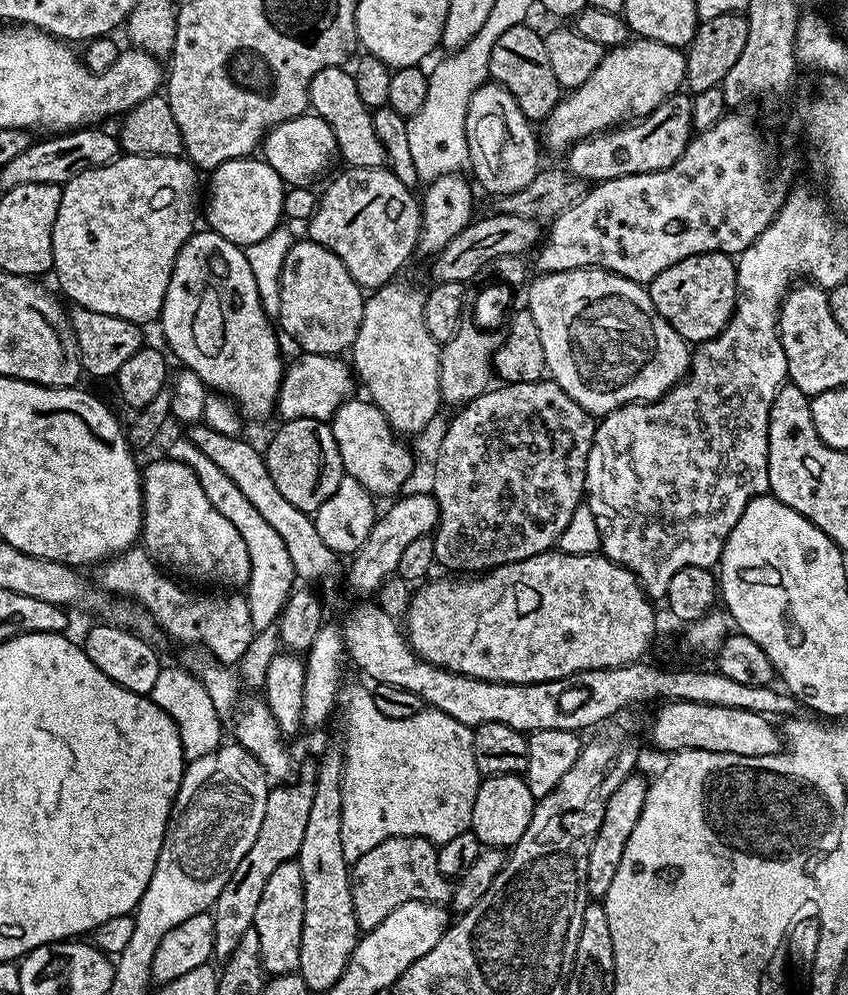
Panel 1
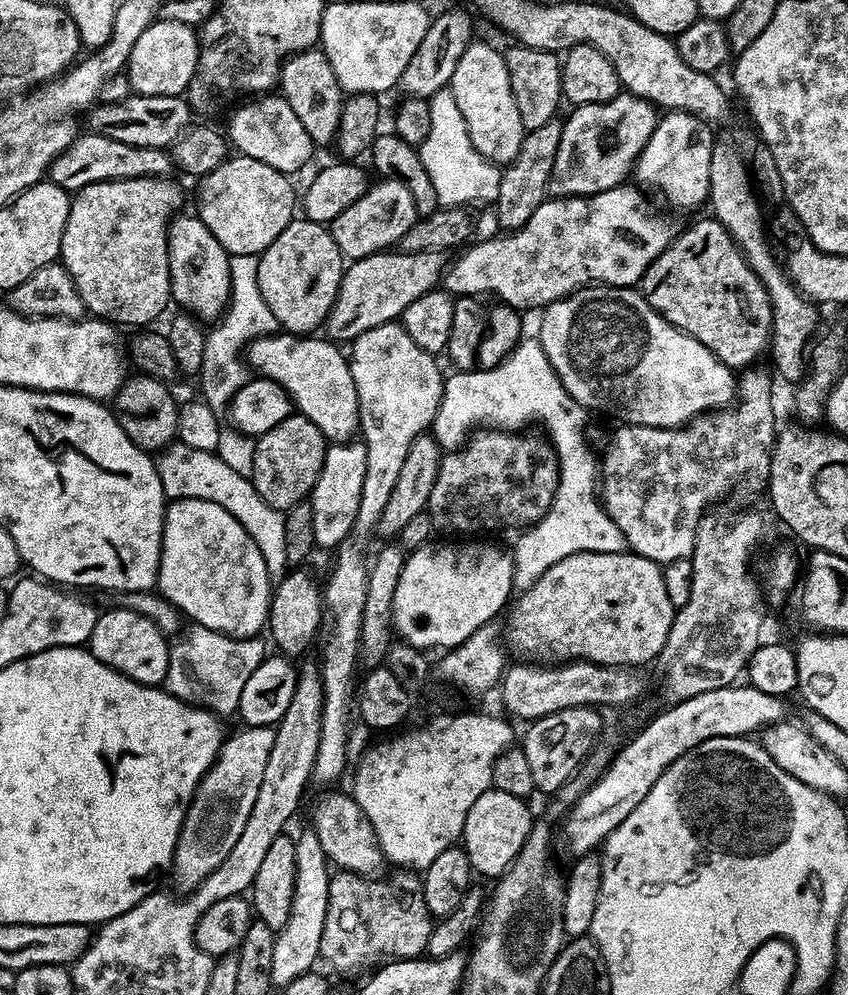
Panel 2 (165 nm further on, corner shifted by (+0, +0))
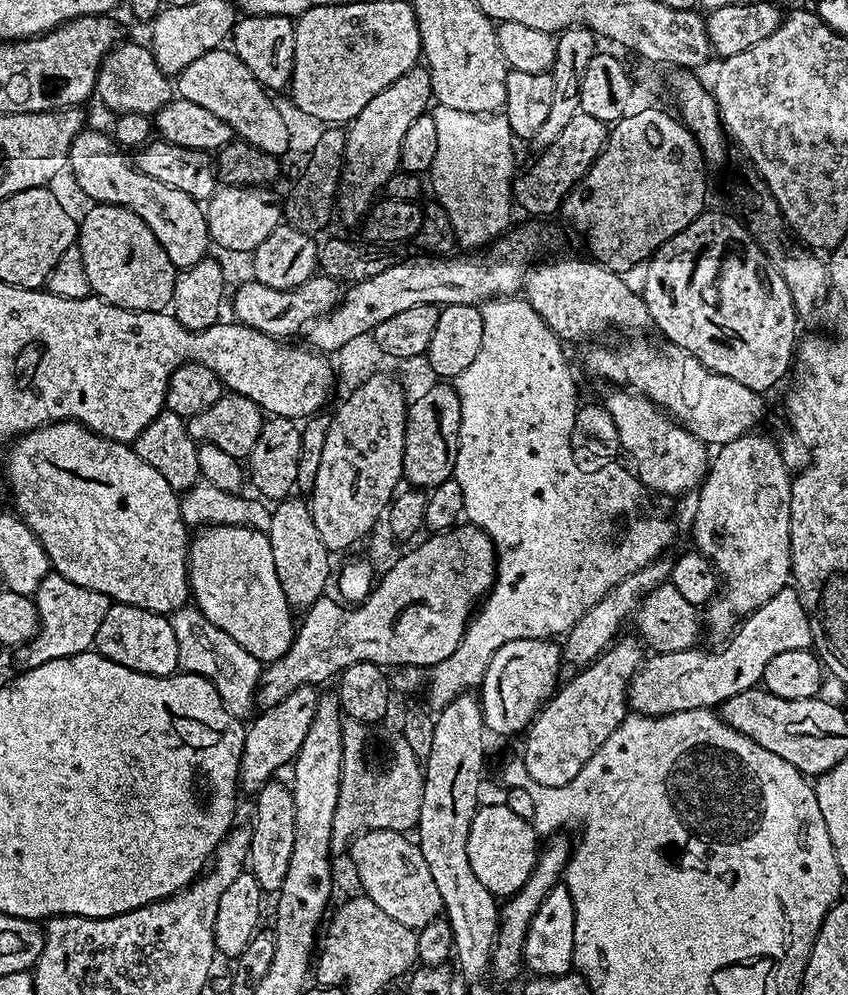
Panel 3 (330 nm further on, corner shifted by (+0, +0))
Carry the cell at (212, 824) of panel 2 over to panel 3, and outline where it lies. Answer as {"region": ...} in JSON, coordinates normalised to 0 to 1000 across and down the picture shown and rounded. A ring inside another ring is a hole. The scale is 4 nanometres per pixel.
{"region":[[[362,687],[351,693],[347,693],[342,697],[337,697],[337,702],[333,702],[333,706],[328,706],[318,712],[311,712],[308,715],[308,720],[298,726],[297,729],[291,729],[290,735],[285,740],[287,758],[283,763],[283,786],[282,791],[289,792],[294,798],[301,798],[307,795],[310,788],[316,787],[327,779],[325,775],[336,768],[343,769],[348,765],[351,754],[356,750],[356,745],[361,743],[361,738],[366,735],[366,726],[370,726],[370,714],[375,714],[375,706],[377,705],[379,696],[374,694],[369,688]]]}

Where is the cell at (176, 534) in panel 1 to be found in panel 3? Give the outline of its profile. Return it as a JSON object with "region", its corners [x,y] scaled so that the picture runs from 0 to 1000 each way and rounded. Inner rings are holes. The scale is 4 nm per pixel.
{"region":[[[246,527],[231,536],[222,548],[222,590],[229,607],[252,629],[276,641],[300,661],[308,665],[333,661],[333,657],[344,651],[350,628],[347,623],[344,627],[347,612],[337,605],[337,597],[333,597],[328,585],[328,573],[323,573],[323,556],[318,553],[316,536],[281,527]]]}

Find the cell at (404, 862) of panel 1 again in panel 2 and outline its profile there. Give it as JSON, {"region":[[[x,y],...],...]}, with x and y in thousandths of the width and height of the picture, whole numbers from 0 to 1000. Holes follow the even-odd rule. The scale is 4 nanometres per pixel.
{"region":[[[396,874],[387,882],[384,931],[380,935],[377,965],[387,968],[394,976],[415,981],[419,977],[433,978],[452,970],[459,963],[468,965],[491,963],[505,952],[511,928],[512,922],[500,906],[500,893],[494,883],[476,884],[472,889],[467,889],[456,888],[453,882],[435,882],[416,876]]]}

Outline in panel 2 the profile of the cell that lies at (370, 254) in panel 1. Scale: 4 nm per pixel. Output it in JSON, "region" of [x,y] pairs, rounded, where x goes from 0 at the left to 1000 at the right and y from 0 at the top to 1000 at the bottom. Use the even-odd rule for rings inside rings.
{"region":[[[448,179],[434,188],[422,203],[417,203],[417,207],[408,207],[408,211],[403,211],[403,215],[392,221],[389,232],[399,251],[407,259],[412,262],[425,261],[429,257],[471,246],[474,235],[488,227],[492,219],[483,191],[479,191],[474,183]]]}

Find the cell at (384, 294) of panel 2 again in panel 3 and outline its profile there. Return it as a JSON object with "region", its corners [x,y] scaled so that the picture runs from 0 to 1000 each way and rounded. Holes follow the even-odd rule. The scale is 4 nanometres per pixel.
{"region":[[[381,275],[367,277],[356,287],[343,289],[334,293],[323,291],[323,287],[314,287],[301,279],[292,279],[292,282],[279,291],[272,294],[274,314],[279,323],[309,336],[322,340],[344,340],[348,334],[357,335],[364,326],[368,326],[376,318],[383,318],[392,313],[403,301],[402,282],[389,279]]]}

